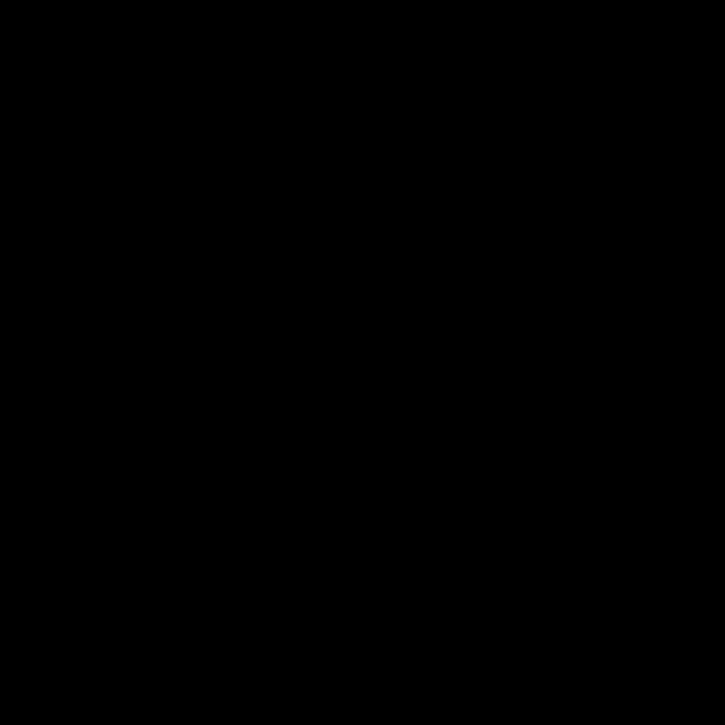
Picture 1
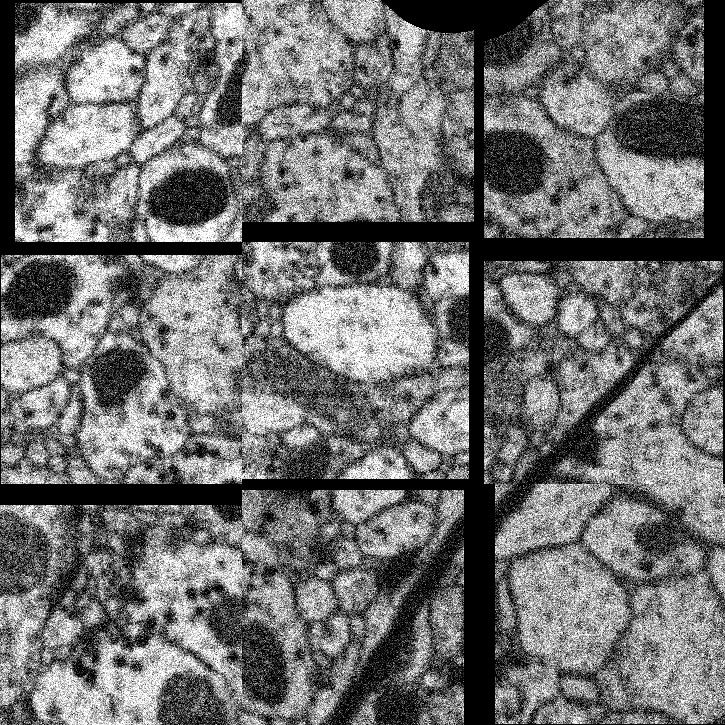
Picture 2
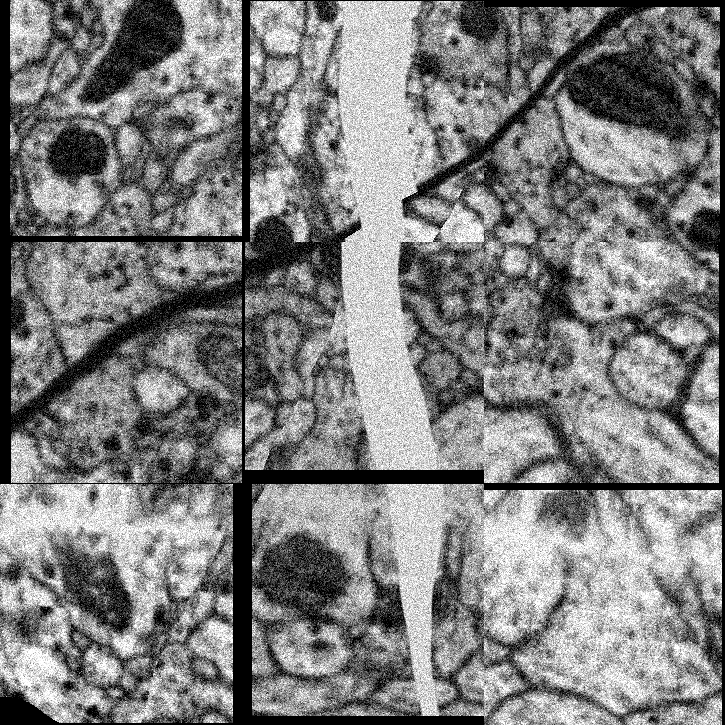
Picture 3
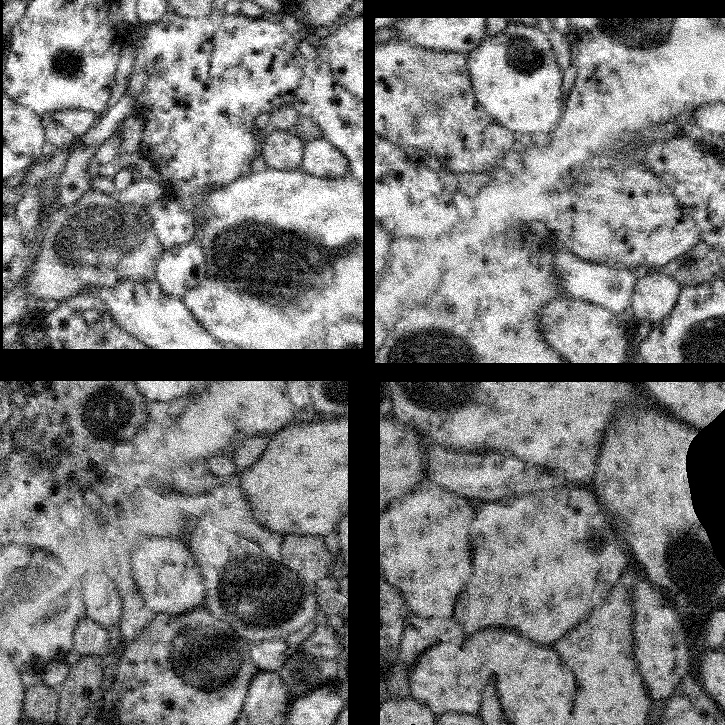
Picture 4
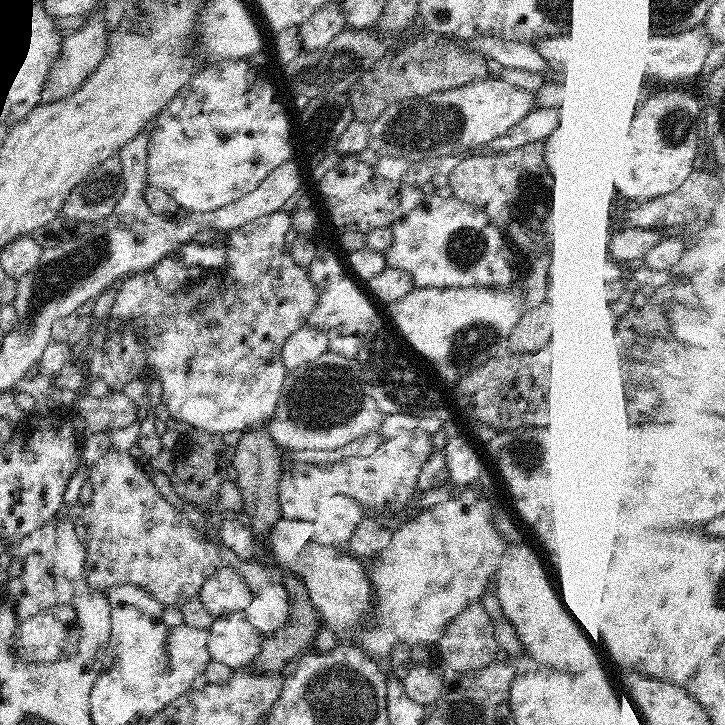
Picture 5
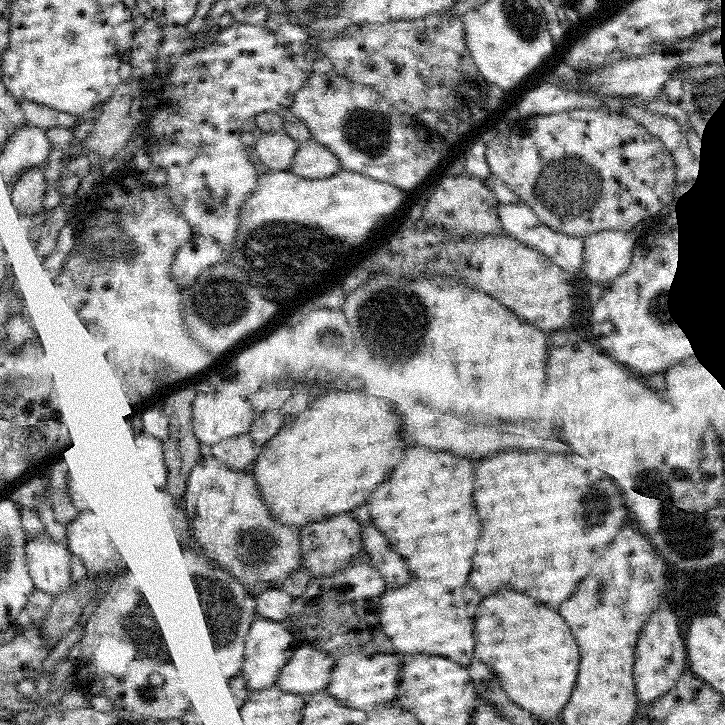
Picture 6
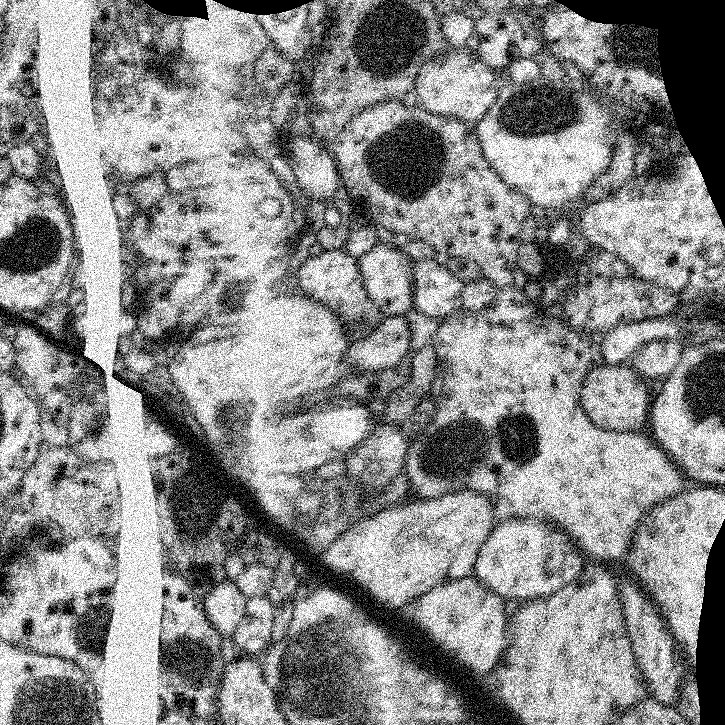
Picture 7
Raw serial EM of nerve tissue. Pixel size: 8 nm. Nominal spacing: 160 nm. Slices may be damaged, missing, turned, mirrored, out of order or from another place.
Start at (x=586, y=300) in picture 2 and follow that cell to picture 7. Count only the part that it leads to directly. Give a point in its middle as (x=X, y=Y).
(x=438, y=292)

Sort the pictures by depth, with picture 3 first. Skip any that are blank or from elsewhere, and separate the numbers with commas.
3, 2, 7, 4, 6, 5

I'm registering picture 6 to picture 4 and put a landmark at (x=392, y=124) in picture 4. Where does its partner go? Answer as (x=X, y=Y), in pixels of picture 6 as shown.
(x=391, y=90)

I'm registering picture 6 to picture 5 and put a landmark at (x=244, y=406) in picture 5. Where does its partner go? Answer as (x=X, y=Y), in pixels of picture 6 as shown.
(x=131, y=309)

